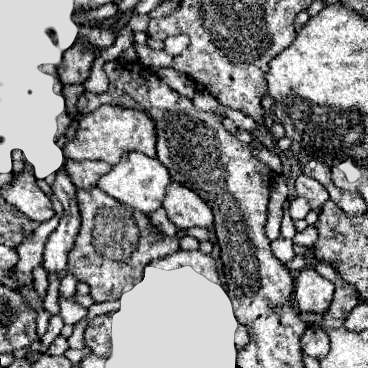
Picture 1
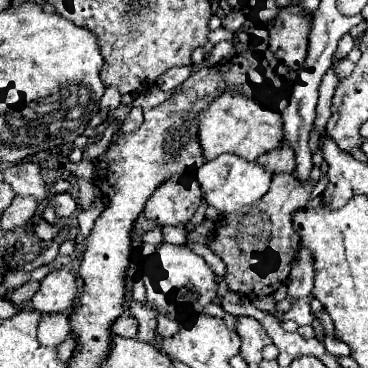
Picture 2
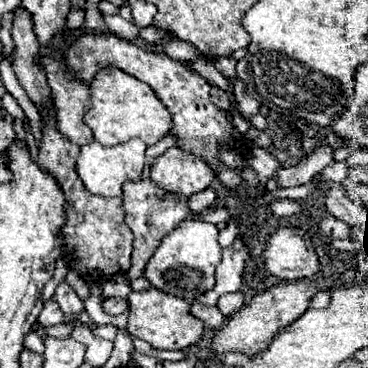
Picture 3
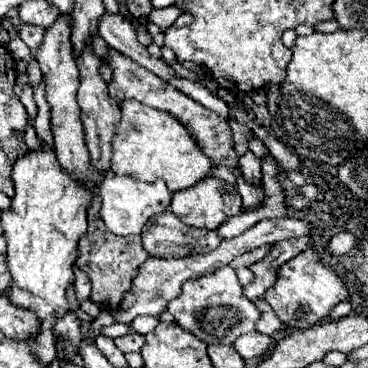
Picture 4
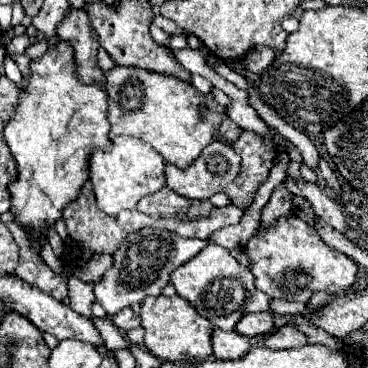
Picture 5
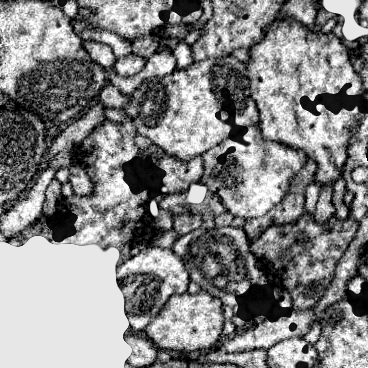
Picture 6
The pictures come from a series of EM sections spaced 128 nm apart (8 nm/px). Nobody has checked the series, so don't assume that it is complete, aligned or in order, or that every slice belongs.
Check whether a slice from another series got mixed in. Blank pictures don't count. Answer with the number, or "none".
none

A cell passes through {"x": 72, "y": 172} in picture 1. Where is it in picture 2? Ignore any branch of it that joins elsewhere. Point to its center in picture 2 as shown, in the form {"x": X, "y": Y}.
{"x": 281, "y": 161}

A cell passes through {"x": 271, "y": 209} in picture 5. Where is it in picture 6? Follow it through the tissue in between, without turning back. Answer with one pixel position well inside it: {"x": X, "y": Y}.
{"x": 82, "y": 186}

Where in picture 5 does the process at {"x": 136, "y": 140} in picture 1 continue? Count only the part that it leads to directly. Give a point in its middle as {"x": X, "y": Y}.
{"x": 168, "y": 113}

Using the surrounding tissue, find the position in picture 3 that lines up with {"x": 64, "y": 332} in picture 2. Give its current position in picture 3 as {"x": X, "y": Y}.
{"x": 295, "y": 307}

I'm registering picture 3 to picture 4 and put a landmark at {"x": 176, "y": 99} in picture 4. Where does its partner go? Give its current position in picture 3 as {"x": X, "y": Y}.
{"x": 147, "y": 58}

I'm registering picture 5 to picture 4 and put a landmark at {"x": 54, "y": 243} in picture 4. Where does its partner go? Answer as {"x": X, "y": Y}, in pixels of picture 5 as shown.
{"x": 48, "y": 220}

